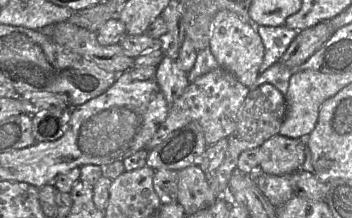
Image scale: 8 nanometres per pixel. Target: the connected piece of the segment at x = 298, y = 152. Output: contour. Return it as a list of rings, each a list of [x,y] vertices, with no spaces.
[[[280,134],[266,140],[260,147],[259,171],[270,175],[293,174],[301,170],[305,160],[305,141]]]

